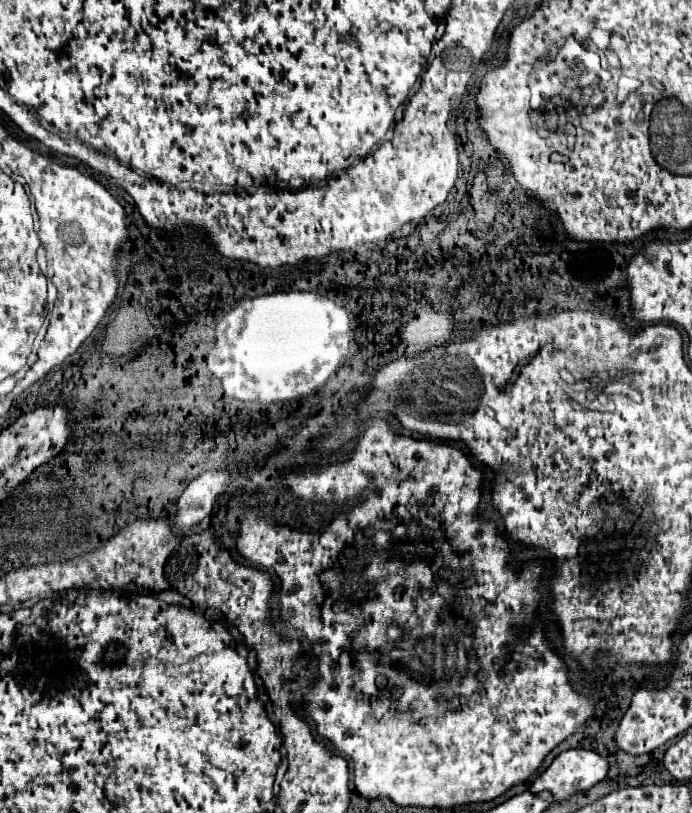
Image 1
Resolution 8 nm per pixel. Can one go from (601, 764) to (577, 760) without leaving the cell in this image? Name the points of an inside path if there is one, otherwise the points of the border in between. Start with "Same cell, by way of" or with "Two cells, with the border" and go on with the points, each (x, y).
Same cell, by way of (589, 769)

